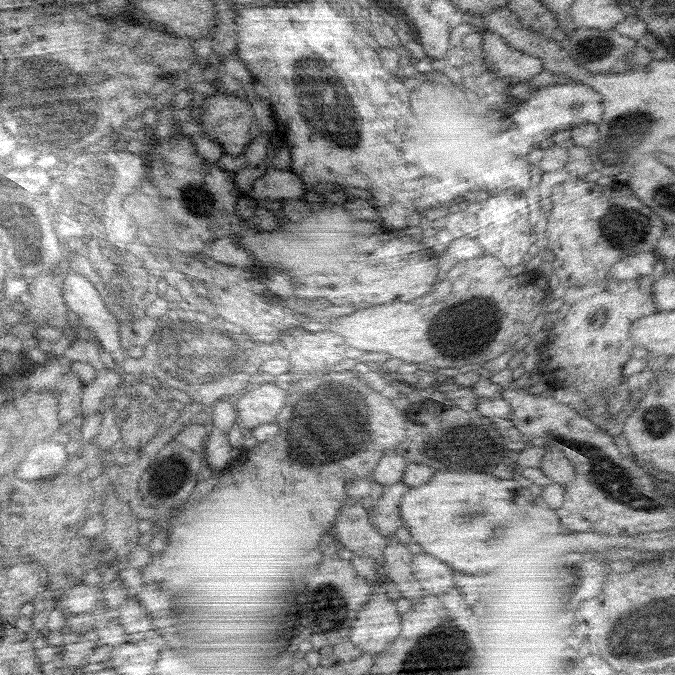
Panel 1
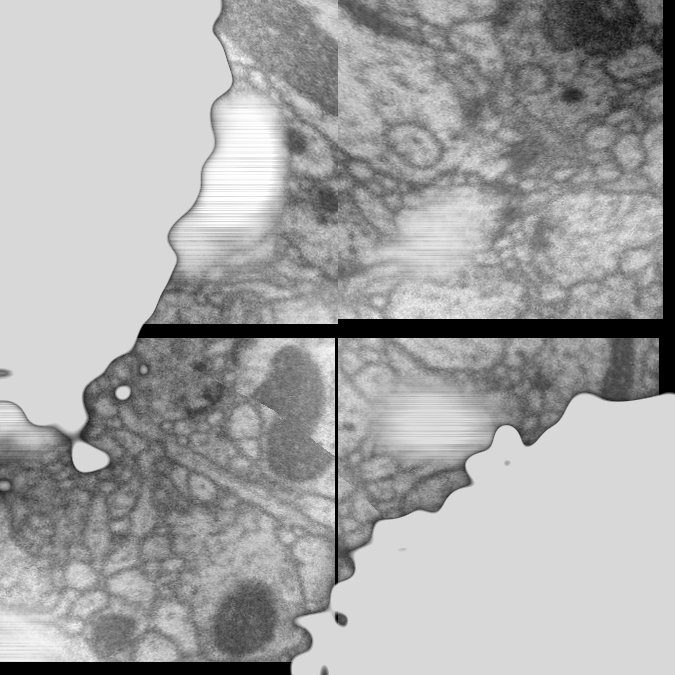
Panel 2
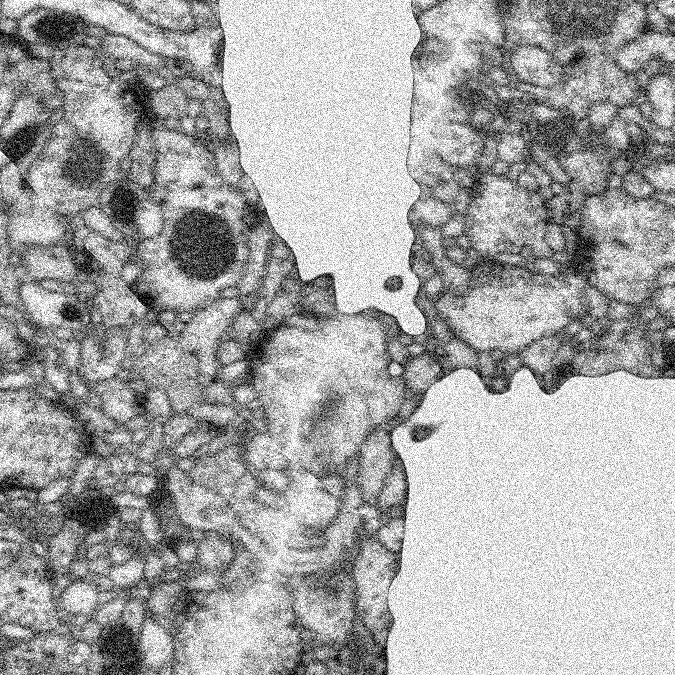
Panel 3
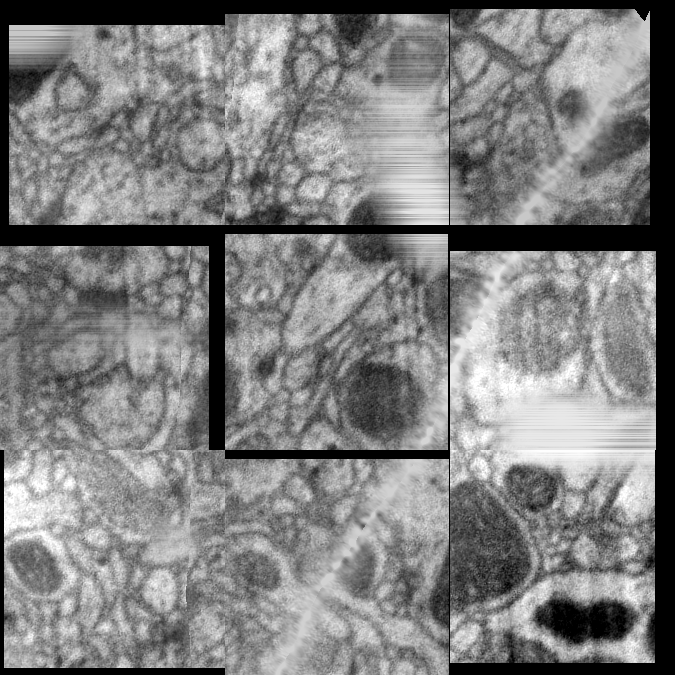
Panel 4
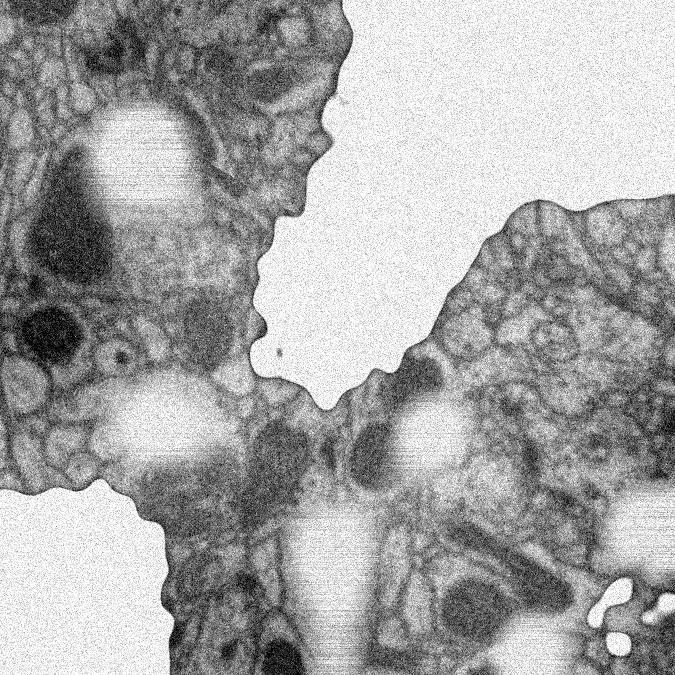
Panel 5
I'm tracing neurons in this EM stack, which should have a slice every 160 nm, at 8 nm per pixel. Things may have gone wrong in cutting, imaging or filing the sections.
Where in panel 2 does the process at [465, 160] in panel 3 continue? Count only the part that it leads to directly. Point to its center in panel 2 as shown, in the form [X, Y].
[416, 144]

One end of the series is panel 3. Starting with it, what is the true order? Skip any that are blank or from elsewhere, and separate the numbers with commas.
3, 2, 1, 4, 5

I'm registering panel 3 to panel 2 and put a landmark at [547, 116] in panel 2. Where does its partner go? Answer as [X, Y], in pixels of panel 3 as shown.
[551, 107]

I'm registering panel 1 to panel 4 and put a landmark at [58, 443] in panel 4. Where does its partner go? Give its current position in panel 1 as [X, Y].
[114, 145]

